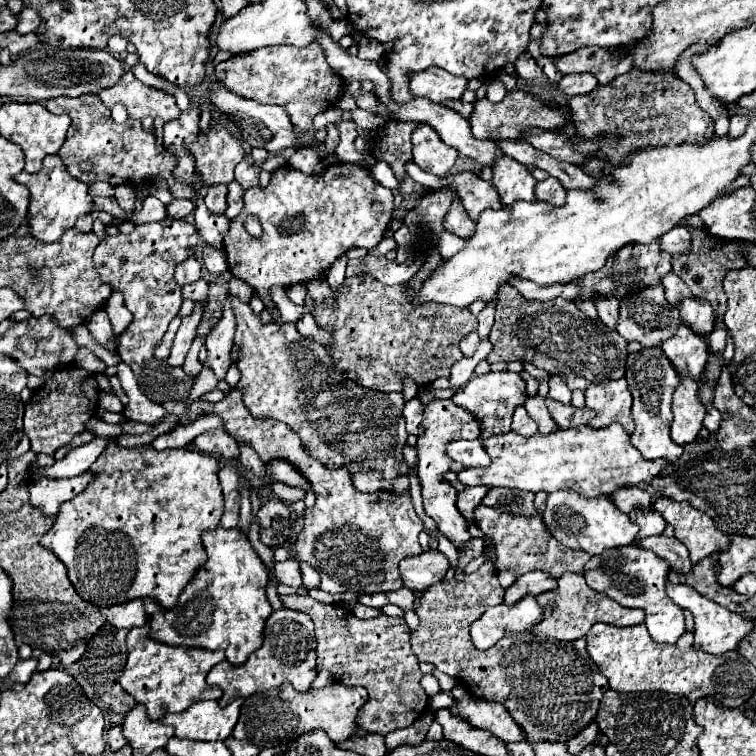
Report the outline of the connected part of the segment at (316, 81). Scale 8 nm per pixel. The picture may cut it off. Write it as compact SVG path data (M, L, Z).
M316 43L304 49L292 45L274 45L236 55L216 65L216 77L224 83L224 87L240 97L284 107L294 129L300 133L310 133L312 119L328 107L336 107L344 87L344 81L328 67L326 57Z

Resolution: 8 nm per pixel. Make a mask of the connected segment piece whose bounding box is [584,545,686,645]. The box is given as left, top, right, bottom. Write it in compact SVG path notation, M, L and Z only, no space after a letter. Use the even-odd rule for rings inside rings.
M636 545L608 549L602 555L594 555L588 561L588 569L584 569L586 583L598 591L608 595L610 599L618 601L622 607L642 609L646 613L644 625L648 627L650 635L658 643L676 643L682 633L686 633L684 611L666 597L666 577L668 577L668 561L656 557L656 553L648 549L638 549Z

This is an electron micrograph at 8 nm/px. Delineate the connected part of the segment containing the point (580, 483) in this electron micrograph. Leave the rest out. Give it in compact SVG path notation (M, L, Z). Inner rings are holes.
M612 423L604 429L592 429L590 425L580 425L576 429L556 431L550 435L536 433L526 439L516 431L488 437L482 441L486 453L490 455L490 465L486 469L462 469L458 479L466 487L486 485L486 487L510 487L530 493L546 491L576 491L580 497L600 497L610 495L620 485L638 485L656 477L666 461L644 461L640 451L632 447L630 435Z

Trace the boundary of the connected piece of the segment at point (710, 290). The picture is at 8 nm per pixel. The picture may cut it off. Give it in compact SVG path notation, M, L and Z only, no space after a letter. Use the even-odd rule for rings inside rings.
M692 231L692 251L688 255L674 255L672 259L672 271L684 279L692 293L700 293L700 299L706 299L714 307L716 325L722 323L726 313L726 293L722 291L724 275L736 267L746 267L746 259L740 253L742 241L724 241L706 231Z

